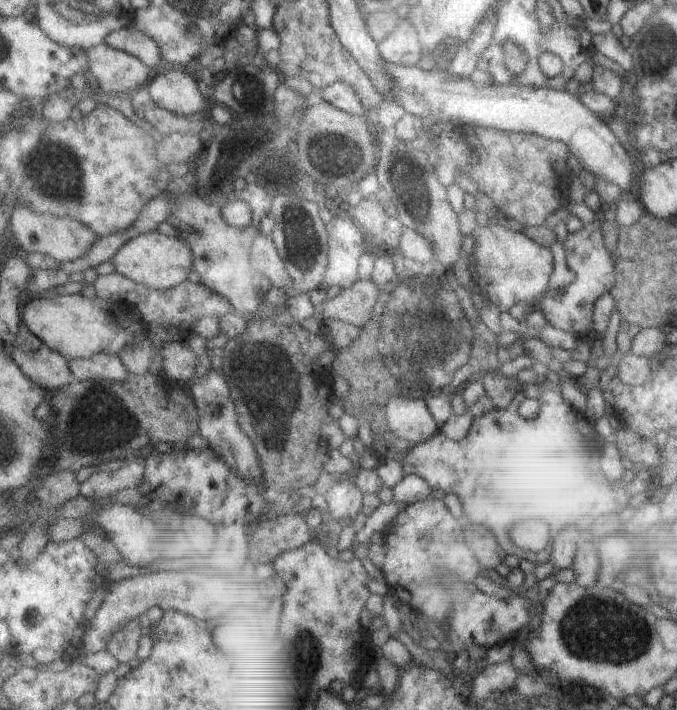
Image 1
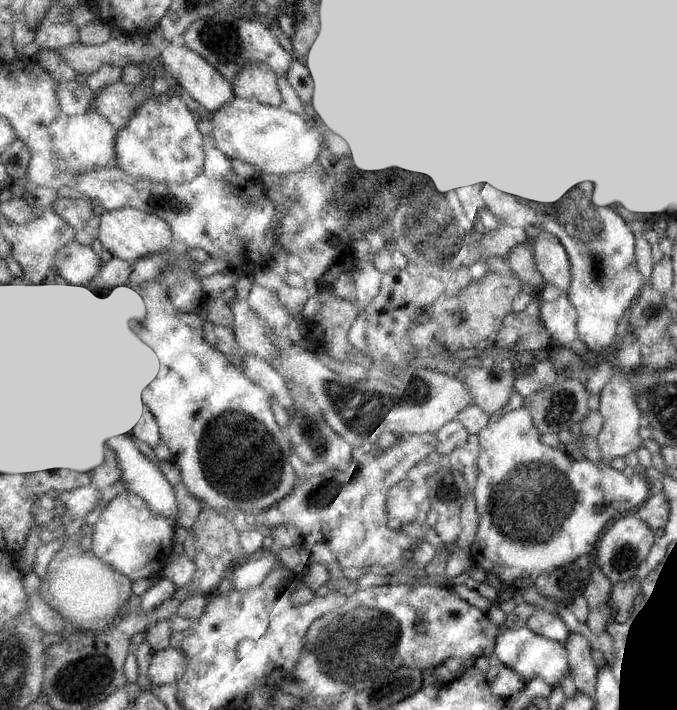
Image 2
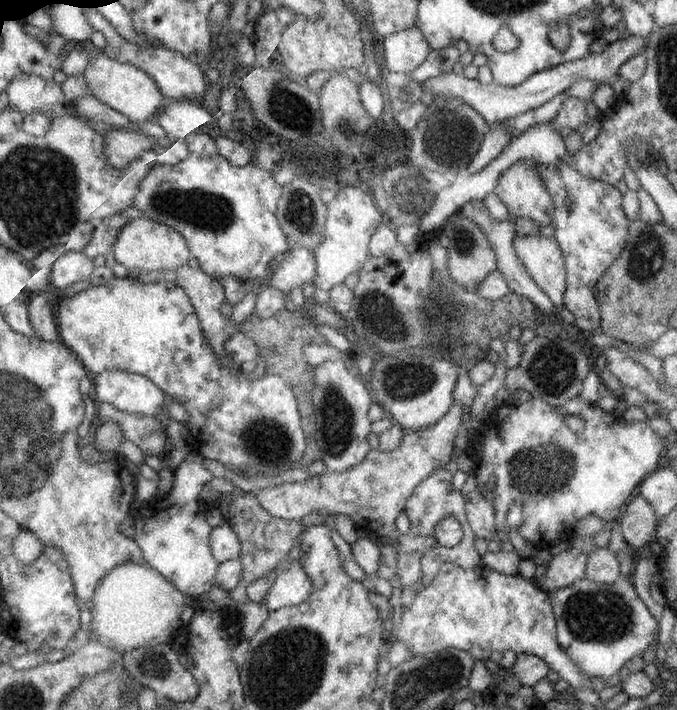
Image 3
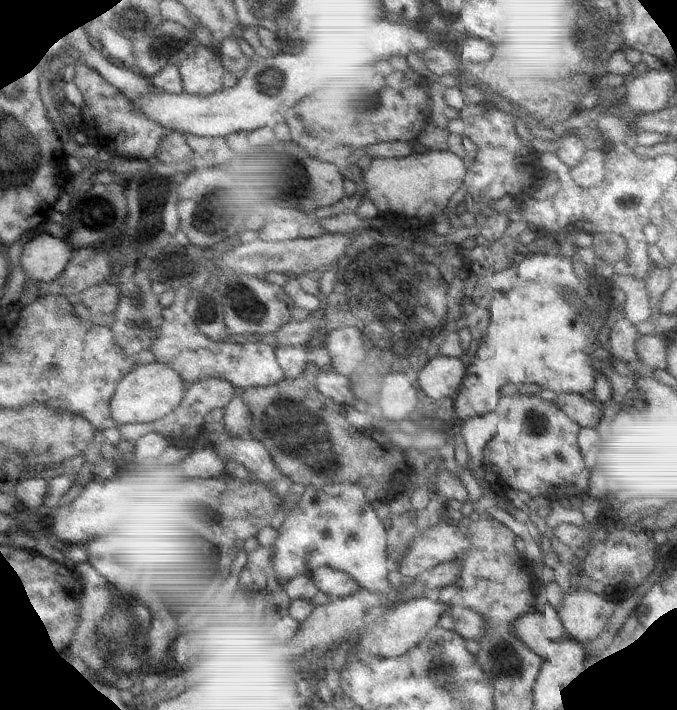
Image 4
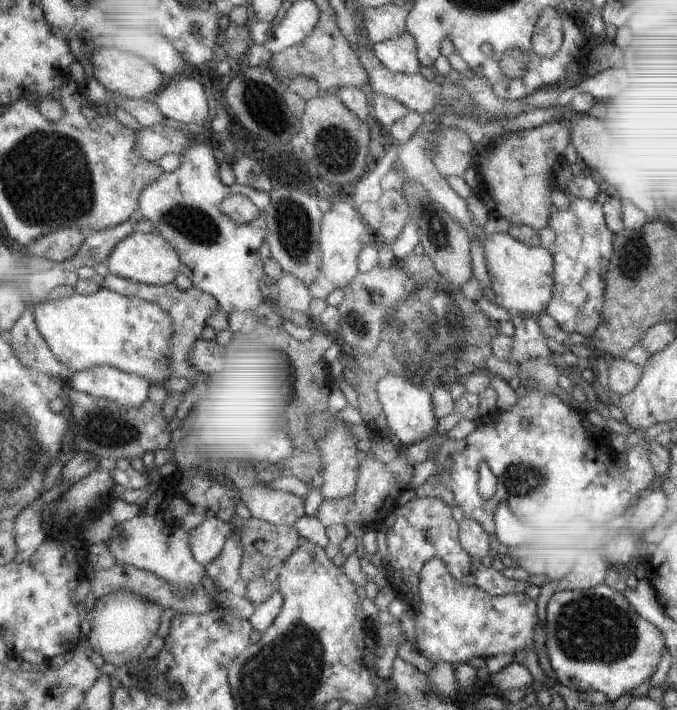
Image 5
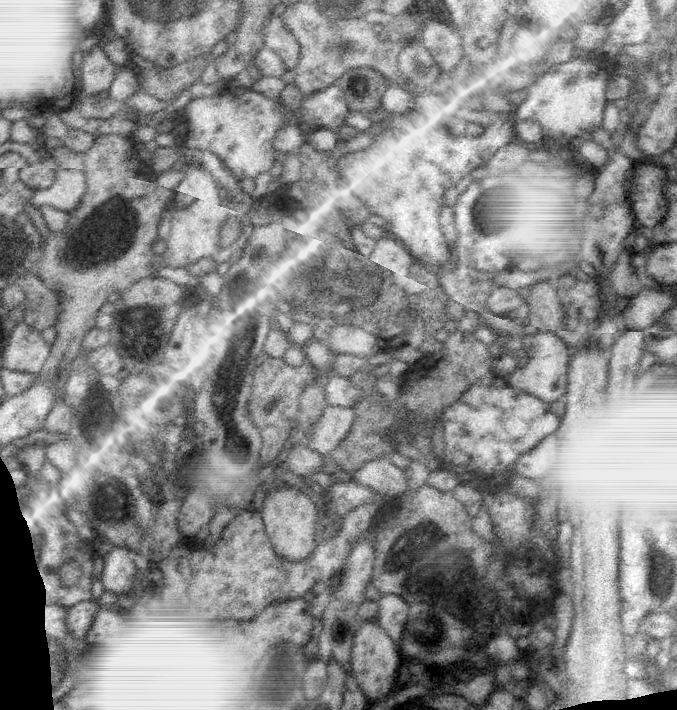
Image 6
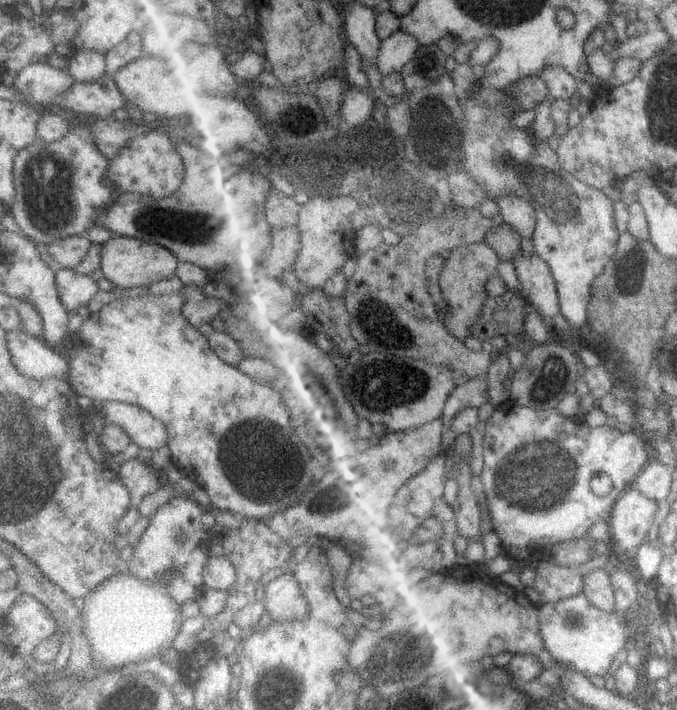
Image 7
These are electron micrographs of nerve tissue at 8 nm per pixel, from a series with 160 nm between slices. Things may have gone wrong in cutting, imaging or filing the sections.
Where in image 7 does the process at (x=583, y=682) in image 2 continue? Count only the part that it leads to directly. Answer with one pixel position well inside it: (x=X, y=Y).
(x=599, y=586)

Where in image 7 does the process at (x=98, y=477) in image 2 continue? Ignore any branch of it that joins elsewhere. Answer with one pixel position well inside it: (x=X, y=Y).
(x=141, y=478)

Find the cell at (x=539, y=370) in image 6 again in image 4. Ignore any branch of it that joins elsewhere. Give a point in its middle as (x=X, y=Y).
(x=498, y=580)

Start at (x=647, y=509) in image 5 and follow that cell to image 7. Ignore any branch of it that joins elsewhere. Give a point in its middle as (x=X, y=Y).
(x=655, y=482)

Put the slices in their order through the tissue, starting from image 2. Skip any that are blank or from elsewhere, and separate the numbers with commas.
2, 7, 3, 5, 1, 4, 6

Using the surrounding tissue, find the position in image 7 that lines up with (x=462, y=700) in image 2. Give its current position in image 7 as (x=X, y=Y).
(x=501, y=685)

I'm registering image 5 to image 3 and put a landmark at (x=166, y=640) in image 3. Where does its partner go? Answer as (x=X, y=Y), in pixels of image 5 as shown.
(x=156, y=651)

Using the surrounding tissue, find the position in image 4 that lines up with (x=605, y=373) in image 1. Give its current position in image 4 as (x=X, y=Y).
(x=558, y=196)

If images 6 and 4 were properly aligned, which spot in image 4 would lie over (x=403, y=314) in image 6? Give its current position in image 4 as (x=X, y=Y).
(x=396, y=387)

